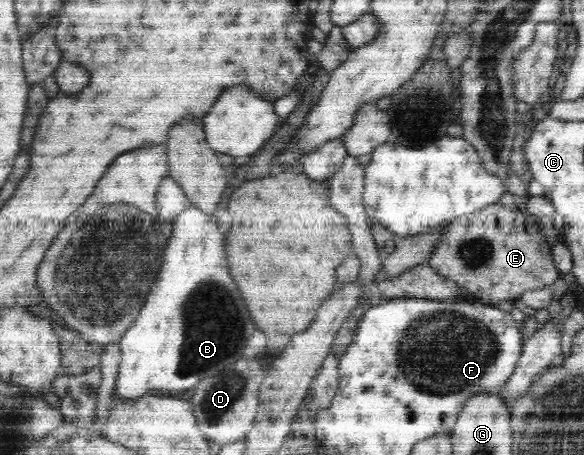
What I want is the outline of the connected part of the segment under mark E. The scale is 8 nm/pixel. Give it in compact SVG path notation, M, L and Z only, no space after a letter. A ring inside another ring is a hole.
M497 202L448 223L428 256L427 263L437 274L456 282L465 296L475 296L483 304L497 304L501 300L517 300L522 292L549 286L560 277L551 258L552 247L541 235L537 217L524 209L509 211Z

